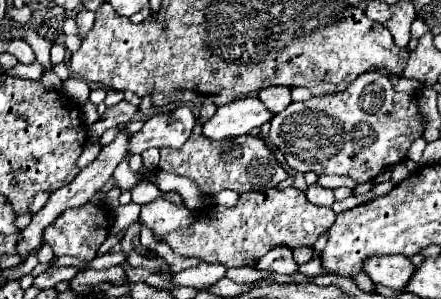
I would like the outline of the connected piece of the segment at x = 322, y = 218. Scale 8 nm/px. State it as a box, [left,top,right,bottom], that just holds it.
[164,188,336,268]

